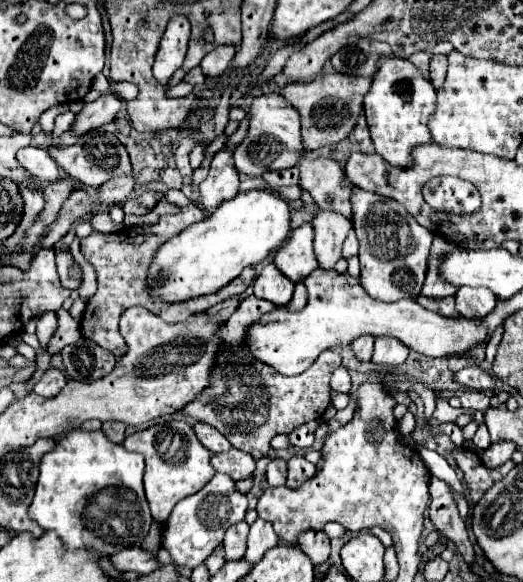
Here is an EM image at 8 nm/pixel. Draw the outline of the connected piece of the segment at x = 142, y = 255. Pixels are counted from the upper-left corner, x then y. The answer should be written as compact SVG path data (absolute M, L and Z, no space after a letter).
M169 190L165 196L169 202L181 206L181 212L163 216L159 220L159 224L155 224L155 226L131 226L131 228L123 228L119 234L103 234L103 232L93 230L87 238L81 240L81 252L93 264L93 268L97 272L97 282L99 282L97 294L87 302L87 308L83 314L83 322L81 322L83 336L97 342L103 348L107 348L115 356L123 356L127 352L127 344L119 334L119 318L127 308L143 306L149 312L163 318L167 324L177 324L177 322L187 320L193 314L205 312L207 308L211 308L213 304L217 304L229 296L243 294L255 278L255 268L247 268L247 270L243 270L241 276L237 276L233 282L229 282L217 294L209 294L209 296L201 296L195 300L187 300L181 304L169 304L169 306L167 304L163 306L163 302L155 302L147 292L147 268L151 264L153 254L159 250L159 246L163 242L167 242L169 238L177 236L187 226L205 218L201 208L197 208L193 202L189 202L181 190Z

